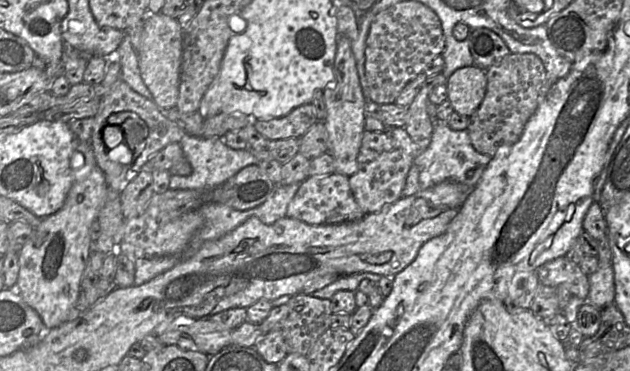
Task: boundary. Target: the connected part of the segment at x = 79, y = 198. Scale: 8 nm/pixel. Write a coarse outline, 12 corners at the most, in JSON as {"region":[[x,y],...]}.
{"region":[[91,144],[63,207],[19,252],[17,291],[47,329],[73,320],[109,188]]}

